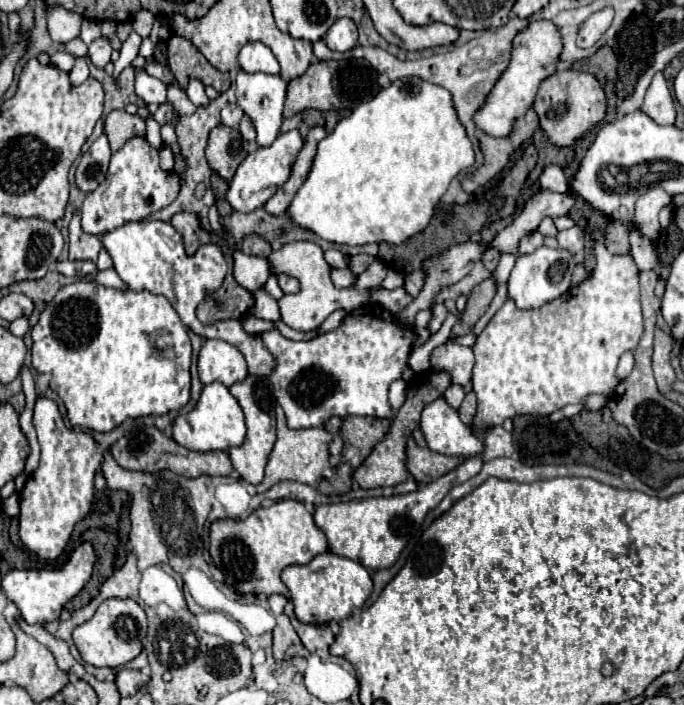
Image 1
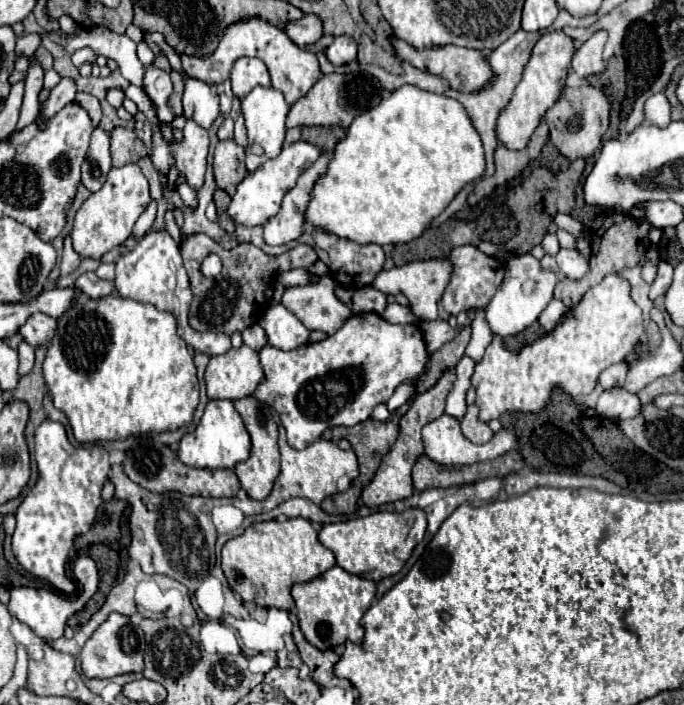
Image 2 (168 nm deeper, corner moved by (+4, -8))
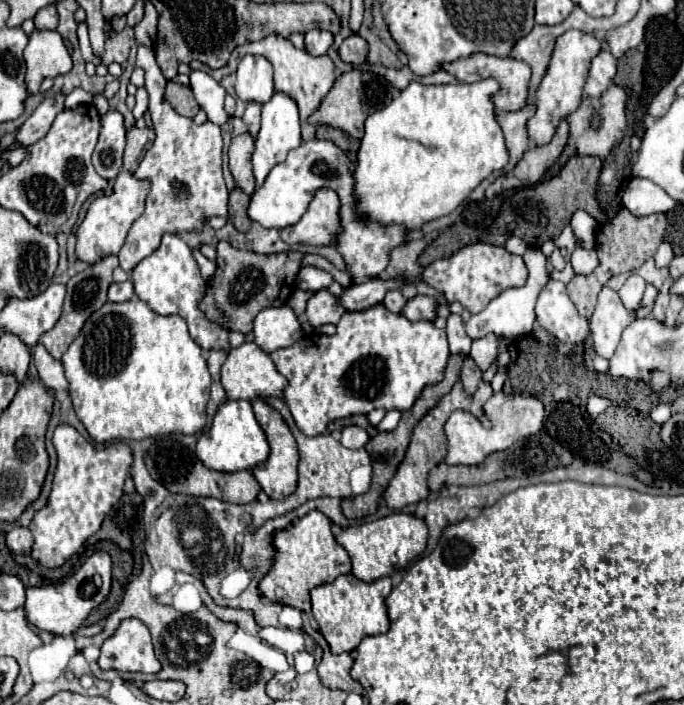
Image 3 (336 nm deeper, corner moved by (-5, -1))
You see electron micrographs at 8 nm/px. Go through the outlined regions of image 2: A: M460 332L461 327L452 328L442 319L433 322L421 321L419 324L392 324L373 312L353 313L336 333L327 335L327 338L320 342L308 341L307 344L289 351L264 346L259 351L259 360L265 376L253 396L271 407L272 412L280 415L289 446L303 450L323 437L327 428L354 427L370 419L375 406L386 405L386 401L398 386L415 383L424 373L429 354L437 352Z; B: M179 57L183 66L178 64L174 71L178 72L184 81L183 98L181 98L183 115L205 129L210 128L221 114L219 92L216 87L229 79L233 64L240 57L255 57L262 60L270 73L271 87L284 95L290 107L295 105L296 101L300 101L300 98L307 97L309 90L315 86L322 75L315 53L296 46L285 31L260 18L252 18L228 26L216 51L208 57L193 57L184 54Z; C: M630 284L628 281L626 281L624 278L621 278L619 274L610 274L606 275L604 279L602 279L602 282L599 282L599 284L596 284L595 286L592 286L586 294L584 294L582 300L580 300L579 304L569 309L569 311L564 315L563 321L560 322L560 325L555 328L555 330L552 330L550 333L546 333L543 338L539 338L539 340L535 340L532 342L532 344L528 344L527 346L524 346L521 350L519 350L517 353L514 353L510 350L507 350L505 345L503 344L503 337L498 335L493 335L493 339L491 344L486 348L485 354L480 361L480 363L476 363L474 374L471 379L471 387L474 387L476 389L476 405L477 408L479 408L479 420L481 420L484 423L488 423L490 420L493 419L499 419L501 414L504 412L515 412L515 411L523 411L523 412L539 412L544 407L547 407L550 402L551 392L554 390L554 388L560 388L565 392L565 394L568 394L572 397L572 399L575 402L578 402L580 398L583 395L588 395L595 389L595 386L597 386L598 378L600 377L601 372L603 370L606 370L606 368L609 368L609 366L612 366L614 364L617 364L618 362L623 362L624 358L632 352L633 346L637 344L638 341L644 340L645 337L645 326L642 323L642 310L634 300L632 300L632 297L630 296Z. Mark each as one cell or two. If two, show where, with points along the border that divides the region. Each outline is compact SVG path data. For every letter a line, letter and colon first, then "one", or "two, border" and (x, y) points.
A: two, border (419, 324), (426, 349), (429, 353)
B: two, border (183, 66), (182, 69), (186, 73), (205, 81), (215, 88)
C: one

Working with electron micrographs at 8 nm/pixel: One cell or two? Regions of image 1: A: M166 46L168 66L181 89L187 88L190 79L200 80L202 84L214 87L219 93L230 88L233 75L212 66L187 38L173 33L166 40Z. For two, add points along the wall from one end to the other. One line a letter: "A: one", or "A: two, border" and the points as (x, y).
A: one

